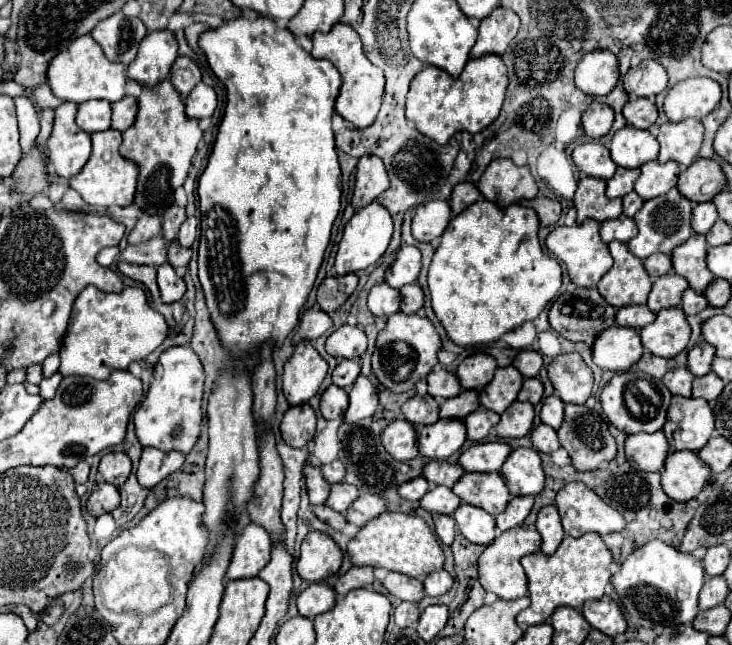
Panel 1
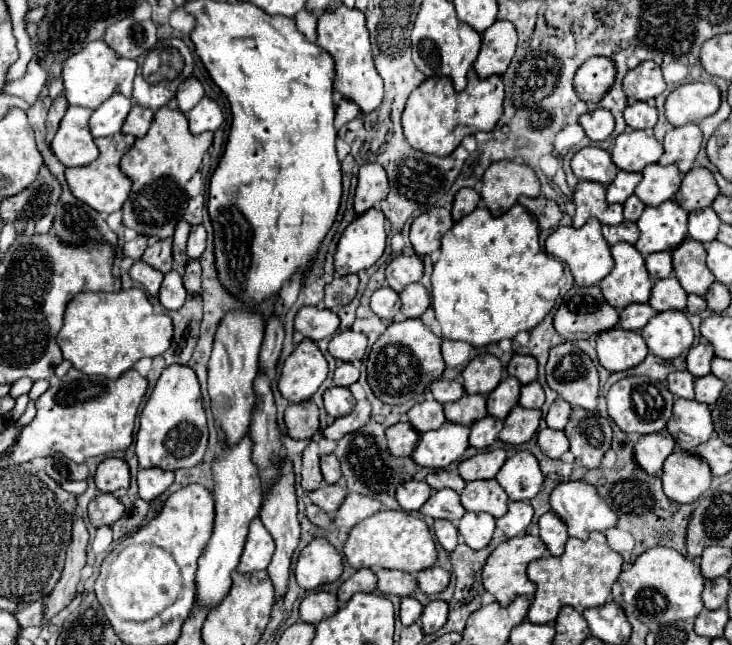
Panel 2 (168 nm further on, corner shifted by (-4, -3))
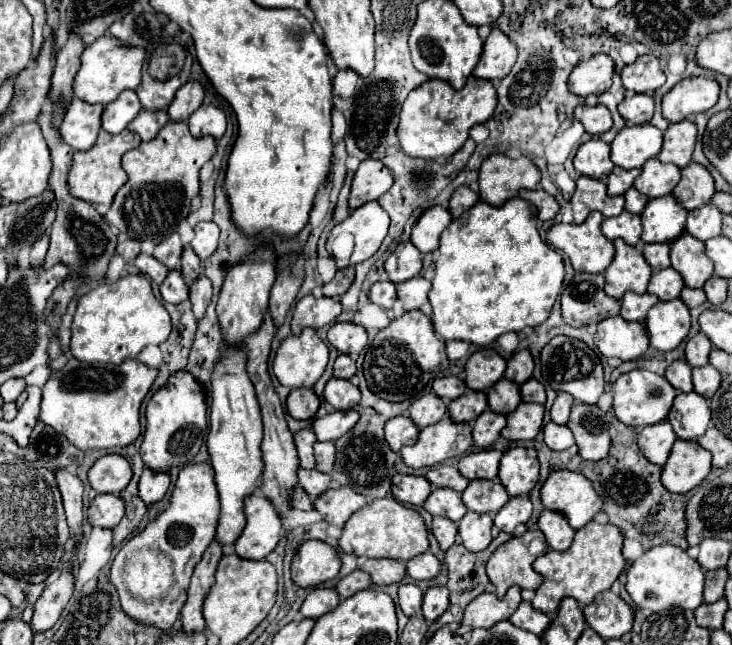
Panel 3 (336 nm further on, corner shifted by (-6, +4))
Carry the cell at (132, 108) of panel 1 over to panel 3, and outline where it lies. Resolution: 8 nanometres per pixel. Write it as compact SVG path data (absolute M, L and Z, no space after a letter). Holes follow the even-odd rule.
M142 110L140 116L128 124L128 130L136 132L142 138L142 142L150 142L164 128L164 124L168 120L170 120L168 112L146 112L146 110Z

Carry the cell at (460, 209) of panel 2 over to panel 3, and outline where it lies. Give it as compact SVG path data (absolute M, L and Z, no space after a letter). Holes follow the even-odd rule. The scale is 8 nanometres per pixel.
M460 186L460 188L456 188L454 194L452 194L448 210L450 210L452 218L458 218L458 216L464 214L466 210L470 210L476 202L478 202L478 194L472 192L468 186Z

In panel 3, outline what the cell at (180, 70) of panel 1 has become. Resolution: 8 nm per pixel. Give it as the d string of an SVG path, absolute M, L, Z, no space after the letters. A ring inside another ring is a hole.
M186 82L178 96L174 96L174 104L170 104L168 114L174 122L184 122L190 118L192 112L196 112L202 106L204 100L204 88L198 82Z

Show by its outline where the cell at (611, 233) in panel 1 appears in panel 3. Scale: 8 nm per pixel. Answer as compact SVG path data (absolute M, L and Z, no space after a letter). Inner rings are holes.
M624 210L620 216L604 218L604 222L602 222L602 234L606 234L608 240L622 238L626 244L636 246L640 242L640 236L642 236L640 214L630 214L630 212Z

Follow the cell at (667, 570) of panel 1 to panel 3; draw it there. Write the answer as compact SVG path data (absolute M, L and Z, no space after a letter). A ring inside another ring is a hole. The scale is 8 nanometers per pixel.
M654 546L644 552L628 570L626 590L638 608L646 608L650 612L662 612L670 608L698 608L704 588L704 572L700 564L686 554L686 550L678 546Z

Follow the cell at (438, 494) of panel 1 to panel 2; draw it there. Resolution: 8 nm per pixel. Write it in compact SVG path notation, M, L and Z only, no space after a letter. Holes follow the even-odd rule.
M440 489L440 491L434 491L430 495L430 499L422 505L420 513L428 515L432 519L448 519L448 521L456 523L466 511L464 511L456 491Z

